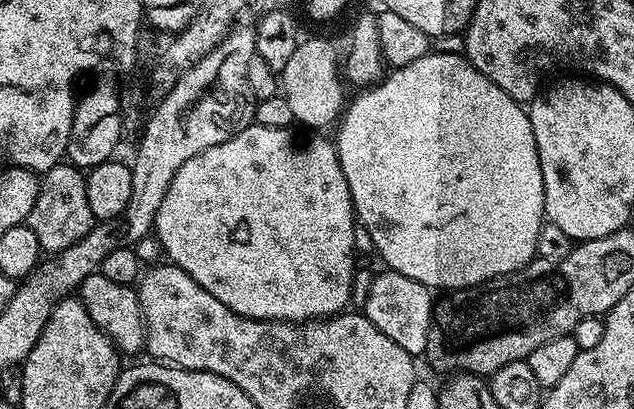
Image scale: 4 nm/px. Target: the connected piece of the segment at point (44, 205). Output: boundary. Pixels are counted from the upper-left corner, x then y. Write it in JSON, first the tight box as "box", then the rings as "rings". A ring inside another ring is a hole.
{"box":[26,161,93,253],"rings":[[[61,161],[43,172],[38,201],[34,201],[34,209],[30,209],[26,220],[26,226],[38,233],[41,252],[55,253],[70,249],[74,241],[82,241],[82,237],[90,233],[93,222],[90,200],[86,198],[85,172],[67,161]]]}

